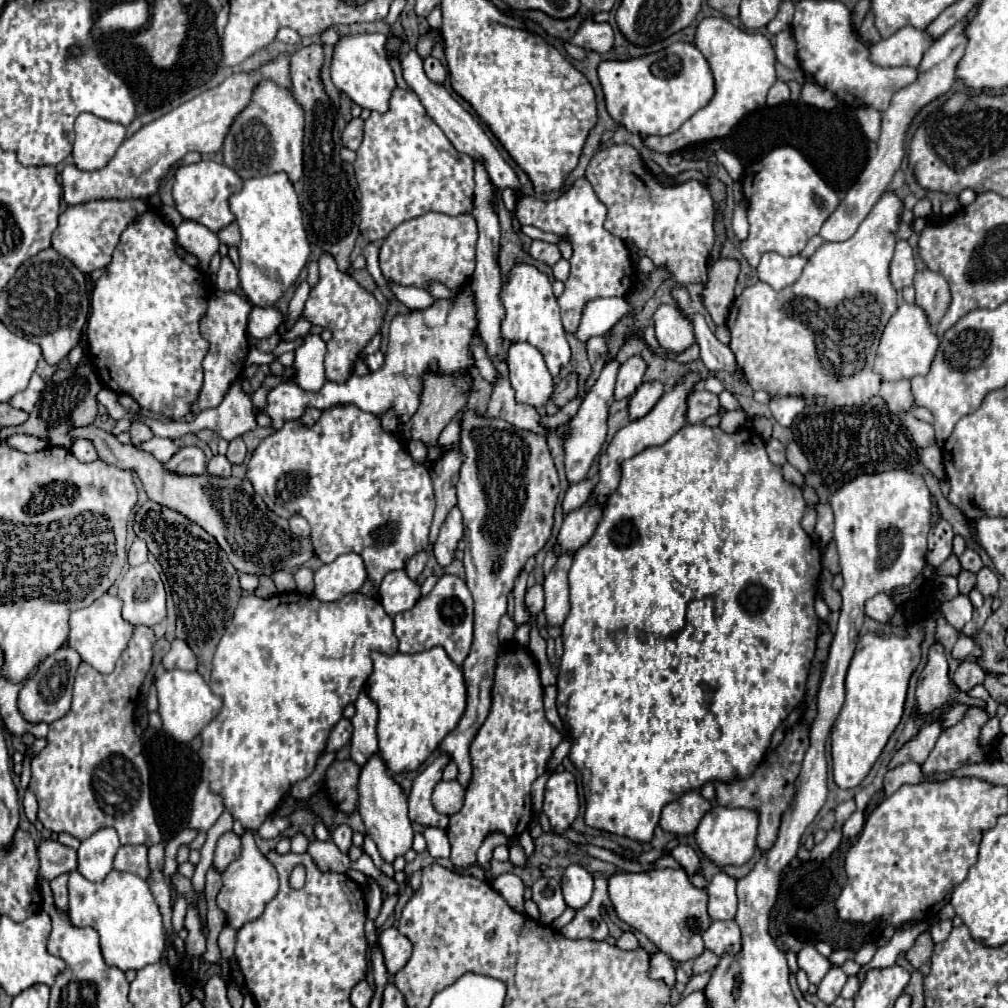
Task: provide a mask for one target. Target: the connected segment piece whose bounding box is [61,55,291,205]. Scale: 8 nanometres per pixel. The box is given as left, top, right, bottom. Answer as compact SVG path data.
M281 55L277 61L263 65L257 73L235 73L227 77L219 87L209 89L195 99L179 105L167 115L143 125L135 135L125 139L117 149L115 157L97 171L81 171L75 165L65 165L61 171L61 187L63 199L69 205L93 201L93 199L137 199L149 197L159 191L161 179L167 175L169 167L181 161L189 151L199 153L217 153L223 147L223 139L229 131L229 123L233 123L233 115L249 103L249 95L253 87L261 79L273 79L281 83L281 87L289 87L289 55Z

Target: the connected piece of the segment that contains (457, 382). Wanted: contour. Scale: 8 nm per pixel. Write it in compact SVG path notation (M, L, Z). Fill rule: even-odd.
M427 373L425 375L425 387L419 411L411 417L411 421L405 423L405 437L421 441L425 447L435 447L437 437L443 431L443 427L467 405L467 395L471 389L471 377L469 375L437 375Z

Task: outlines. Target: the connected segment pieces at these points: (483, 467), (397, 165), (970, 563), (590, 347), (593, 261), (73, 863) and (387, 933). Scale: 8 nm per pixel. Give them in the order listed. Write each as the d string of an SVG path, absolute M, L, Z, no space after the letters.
M465 413L463 425L461 425L461 451L465 453L465 463L461 467L461 477L457 483L457 507L463 513L463 525L465 525L465 581L475 601L475 635L473 635L473 647L469 657L463 663L463 677L467 685L467 709L459 721L459 725L441 741L439 751L449 755L461 775L461 785L469 785L469 743L477 735L481 723L489 715L491 707L491 687L493 687L493 671L497 667L497 651L499 651L499 639L497 639L497 627L499 619L507 611L507 595L513 591L513 583L517 575L521 573L527 557L537 555L545 543L551 537L553 529L553 513L559 497L559 477L547 447L545 435L509 427L509 423L501 419L481 419L477 413Z
M397 87L387 113L371 111L353 169L361 191L359 229L367 241L381 241L399 223L427 211L461 215L473 207L473 159L453 147L411 89Z
M965 549L963 551L963 555L959 557L959 563L961 563L961 567L963 569L967 569L967 571L971 571L971 573L977 573L981 567L983 567L983 561L981 561L981 557L979 557L979 553L975 553L973 549Z
M605 337L589 339L589 343L587 343L587 351L589 351L589 361L591 361L595 373L592 373L588 380L588 388L585 394L595 384L595 381L599 378L601 369L603 369L603 365L605 365L605 355L609 353L609 349L607 349L607 339L605 339Z
M585 177L577 179L567 193L553 201L545 203L533 197L521 197L517 203L517 219L521 225L533 225L543 231L565 235L573 245L571 273L565 281L565 291L559 297L561 321L567 333L577 329L577 319L581 319L581 307L585 307L585 301L599 297L625 297L637 275L637 271L633 271L633 263L629 263L625 243L603 227L605 215L607 207L597 199L591 183Z
M47 839L39 845L39 861L41 861L41 877L45 881L53 881L63 873L71 873L77 869L77 851L61 845L59 841Z
M397 927L383 929L379 935L379 945L385 955L387 973L395 975L399 969L403 969L411 957L411 941L397 931Z

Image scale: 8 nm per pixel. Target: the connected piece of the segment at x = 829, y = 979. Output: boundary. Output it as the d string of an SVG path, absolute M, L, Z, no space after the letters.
M833 967L833 969L823 977L823 981L819 983L819 987L817 987L817 997L819 997L823 1003L833 1005L833 1001L835 1001L835 999L839 997L839 993L841 993L845 981L847 981L847 975L843 973L843 969L841 969L841 967Z

